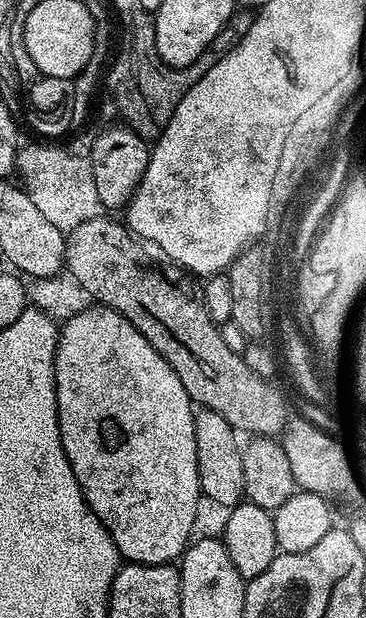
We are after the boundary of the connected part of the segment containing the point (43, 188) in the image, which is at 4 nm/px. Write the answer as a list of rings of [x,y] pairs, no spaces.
[[[24,143],[16,151],[16,172],[20,174],[24,189],[31,200],[37,205],[38,212],[54,224],[56,228],[65,234],[84,223],[86,220],[96,219],[103,215],[104,209],[98,199],[98,190],[95,187],[92,159],[85,153],[74,154],[64,148],[58,149],[54,144],[26,144]]]

